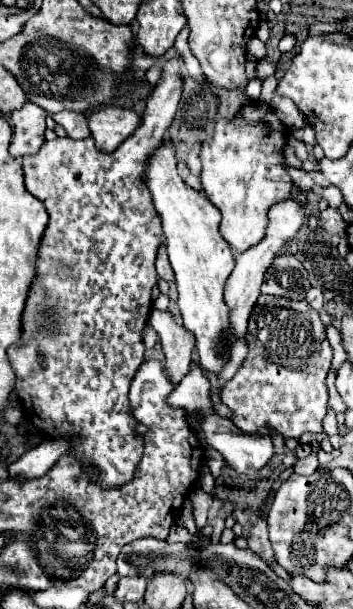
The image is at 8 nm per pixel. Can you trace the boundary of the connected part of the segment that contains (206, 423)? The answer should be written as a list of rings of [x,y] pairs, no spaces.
[[[193,362],[191,364],[189,374],[185,374],[185,378],[167,396],[167,406],[169,408],[181,408],[181,410],[185,410],[191,428],[207,442],[209,448],[217,450],[223,456],[223,460],[231,468],[235,468],[237,472],[241,472],[241,474],[251,474],[251,472],[263,468],[269,462],[269,458],[273,456],[273,444],[271,444],[271,438],[269,436],[263,436],[263,434],[245,434],[231,420],[221,418],[213,410],[211,384],[209,384],[207,376],[203,374],[199,362]]]

